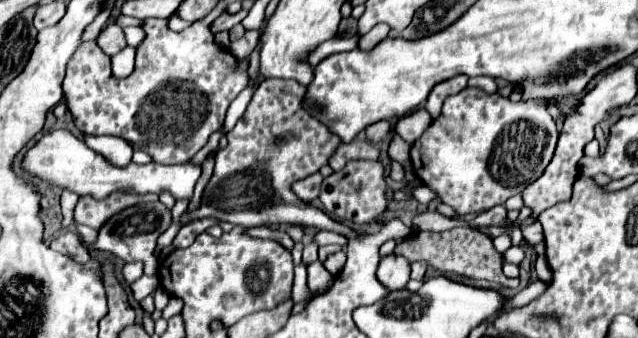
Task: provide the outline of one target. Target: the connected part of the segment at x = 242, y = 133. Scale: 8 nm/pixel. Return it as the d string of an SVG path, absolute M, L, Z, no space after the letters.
M264 79L256 87L244 115L238 119L234 129L226 133L228 145L216 153L214 173L204 191L200 209L190 215L184 213L182 223L198 217L214 217L242 227L300 225L334 231L346 239L364 237L364 233L330 219L322 209L310 207L292 191L292 183L328 165L330 157L342 145L338 135L310 115L312 109L304 105L304 93L306 85L292 79Z

